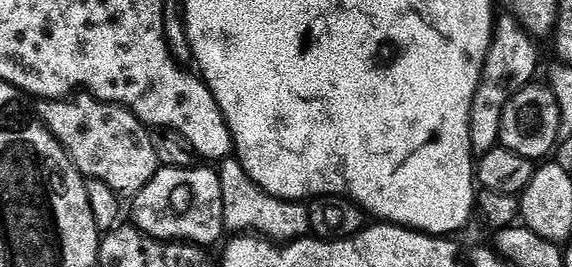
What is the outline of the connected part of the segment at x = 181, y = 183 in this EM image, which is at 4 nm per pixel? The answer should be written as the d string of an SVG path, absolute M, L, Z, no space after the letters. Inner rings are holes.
M211 166L187 167L160 167L159 173L140 192L135 193L135 205L131 208L134 227L140 228L154 240L190 242L196 246L215 244L225 236L219 173Z

